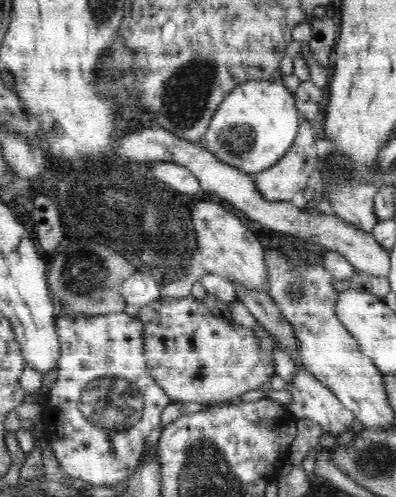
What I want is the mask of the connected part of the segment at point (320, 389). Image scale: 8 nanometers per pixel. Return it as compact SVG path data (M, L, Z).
M297 367L291 382L292 402L287 409L298 419L310 418L335 437L350 429L355 415L315 375Z

